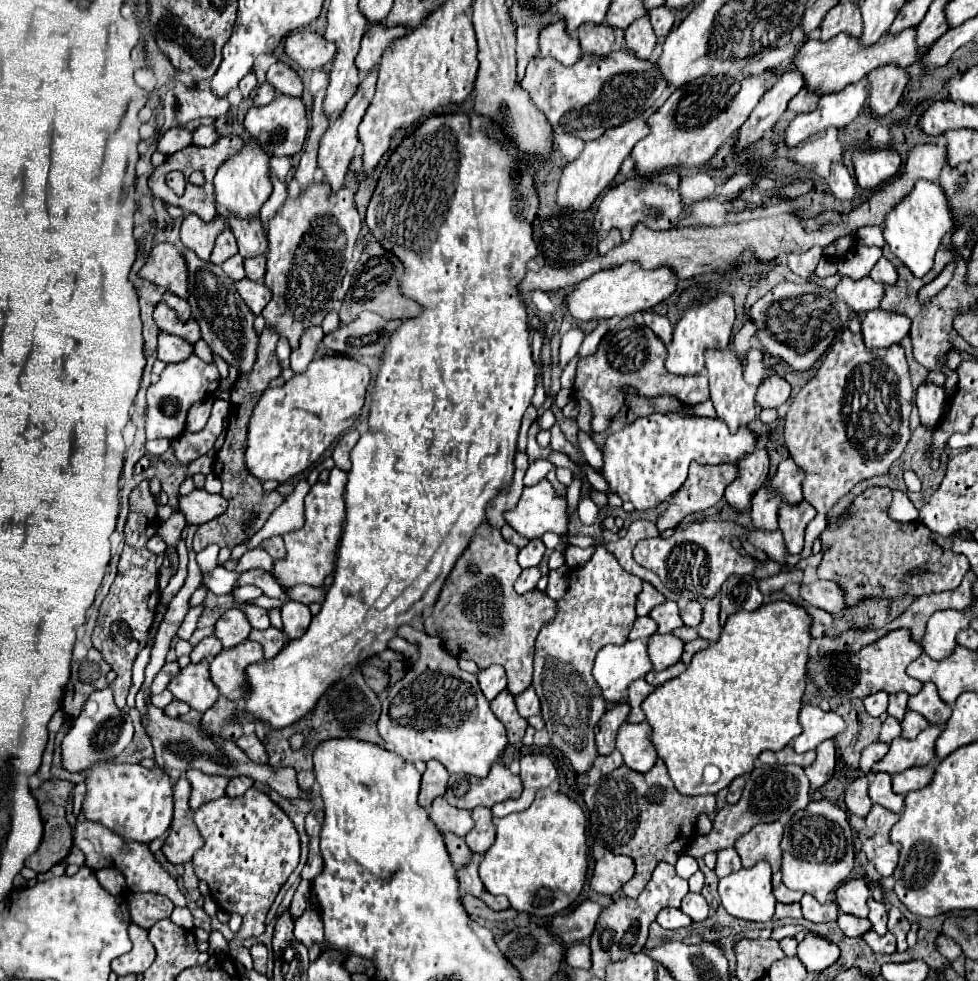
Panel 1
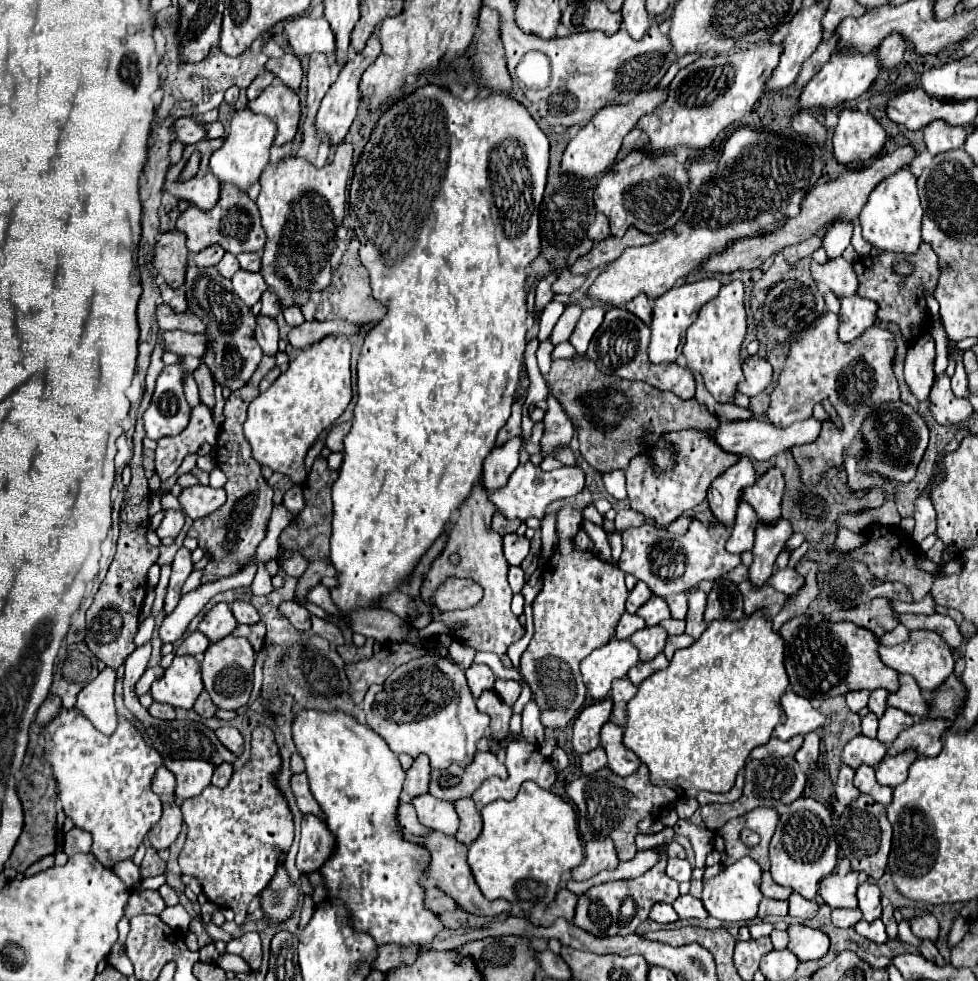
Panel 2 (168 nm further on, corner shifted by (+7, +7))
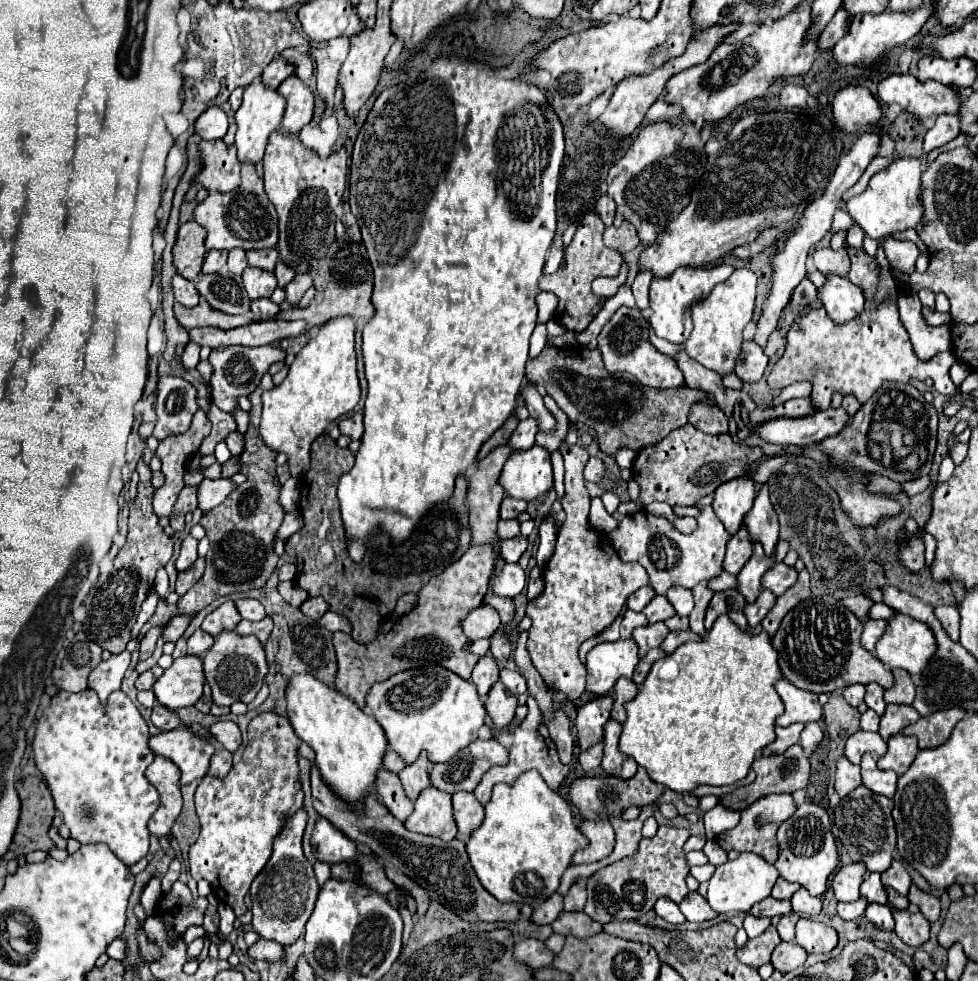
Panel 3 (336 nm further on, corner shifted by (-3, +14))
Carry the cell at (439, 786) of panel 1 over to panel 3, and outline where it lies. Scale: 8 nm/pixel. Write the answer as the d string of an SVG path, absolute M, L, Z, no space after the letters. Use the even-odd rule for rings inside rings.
M424 752L418 756L418 760L414 764L408 764L398 776L400 776L400 782L406 790L406 796L410 800L416 800L418 794L430 786L430 768L432 768L432 762L428 760L428 756L424 756Z

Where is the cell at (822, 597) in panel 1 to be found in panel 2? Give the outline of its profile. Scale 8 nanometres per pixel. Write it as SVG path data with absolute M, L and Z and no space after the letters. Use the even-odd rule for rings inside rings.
M786 567L786 569L778 569L776 573L772 573L772 577L768 579L768 583L776 591L780 591L784 595L792 595L792 593L796 593L804 585L804 577L798 575L794 569Z

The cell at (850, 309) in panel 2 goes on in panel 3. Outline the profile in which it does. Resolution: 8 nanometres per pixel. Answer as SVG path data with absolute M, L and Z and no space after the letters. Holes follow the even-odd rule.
M826 276L826 278L828 282L820 288L822 302L836 324L854 320L860 312L864 312L866 298L864 298L864 292L856 288L856 284L840 276Z

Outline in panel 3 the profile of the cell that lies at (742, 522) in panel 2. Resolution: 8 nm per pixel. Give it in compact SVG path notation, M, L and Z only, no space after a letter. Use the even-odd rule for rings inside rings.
M742 526L728 542L726 558L724 558L724 570L730 574L738 574L742 570L742 566L750 560L752 548L754 548L754 542L748 536L748 530Z

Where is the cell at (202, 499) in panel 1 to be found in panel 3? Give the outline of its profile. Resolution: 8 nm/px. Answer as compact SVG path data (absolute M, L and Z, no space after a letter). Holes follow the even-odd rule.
M202 480L198 484L198 506L202 512L208 512L224 502L224 498L236 488L232 480Z

